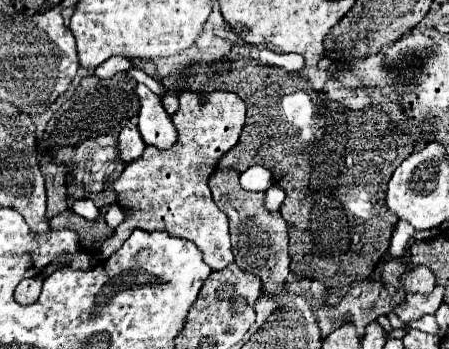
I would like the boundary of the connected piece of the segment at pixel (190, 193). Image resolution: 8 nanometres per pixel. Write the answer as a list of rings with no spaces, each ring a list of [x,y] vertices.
[[[213,91],[211,101],[201,101],[201,97],[197,93],[181,93],[181,107],[171,117],[171,121],[175,123],[175,129],[177,129],[175,145],[167,151],[147,145],[143,155],[139,159],[133,159],[125,167],[121,177],[115,181],[115,191],[119,197],[117,203],[123,207],[127,219],[115,229],[111,239],[107,239],[107,243],[103,243],[101,257],[109,259],[121,247],[121,243],[129,237],[129,233],[137,227],[143,231],[167,231],[173,237],[193,241],[199,247],[199,251],[203,253],[205,263],[213,271],[221,271],[227,267],[227,263],[233,263],[229,227],[227,227],[227,215],[223,211],[219,211],[219,207],[211,199],[207,181],[215,173],[217,163],[223,157],[223,153],[229,151],[241,135],[241,129],[245,123],[245,103],[235,93],[229,93],[229,91]]]

